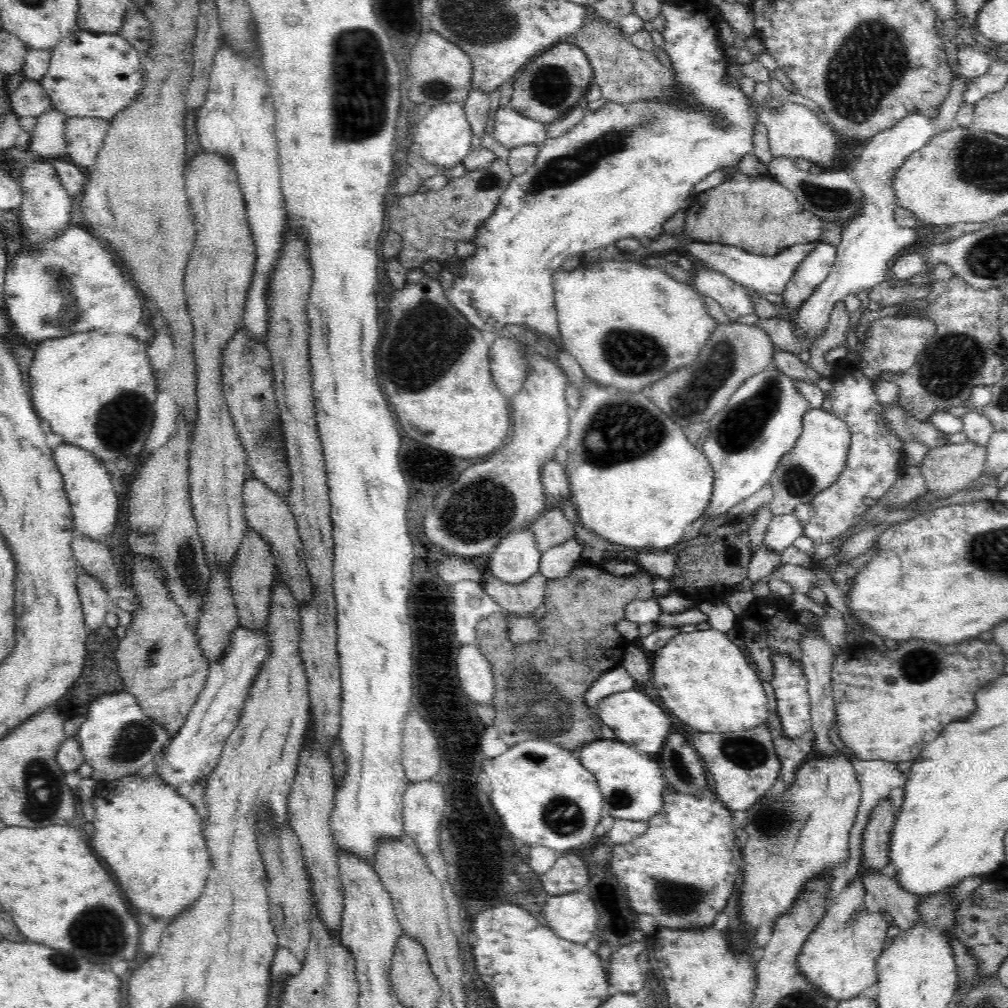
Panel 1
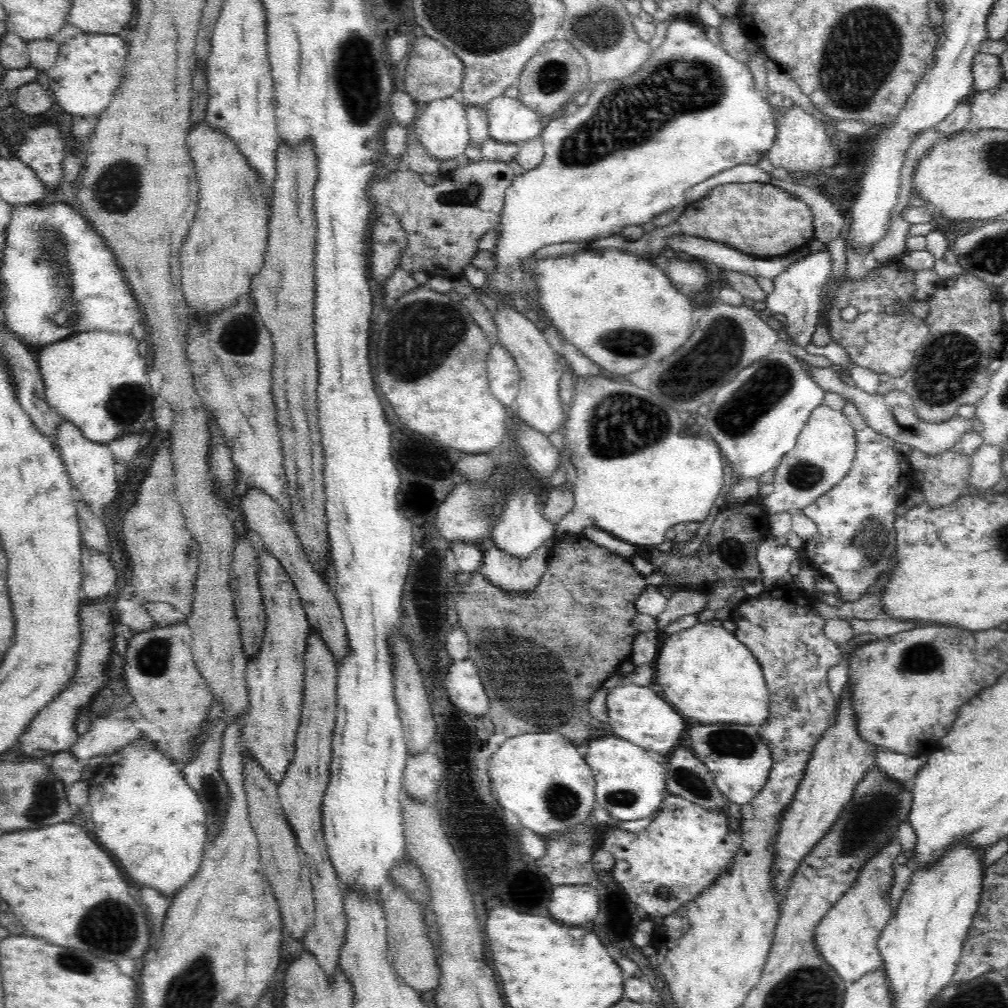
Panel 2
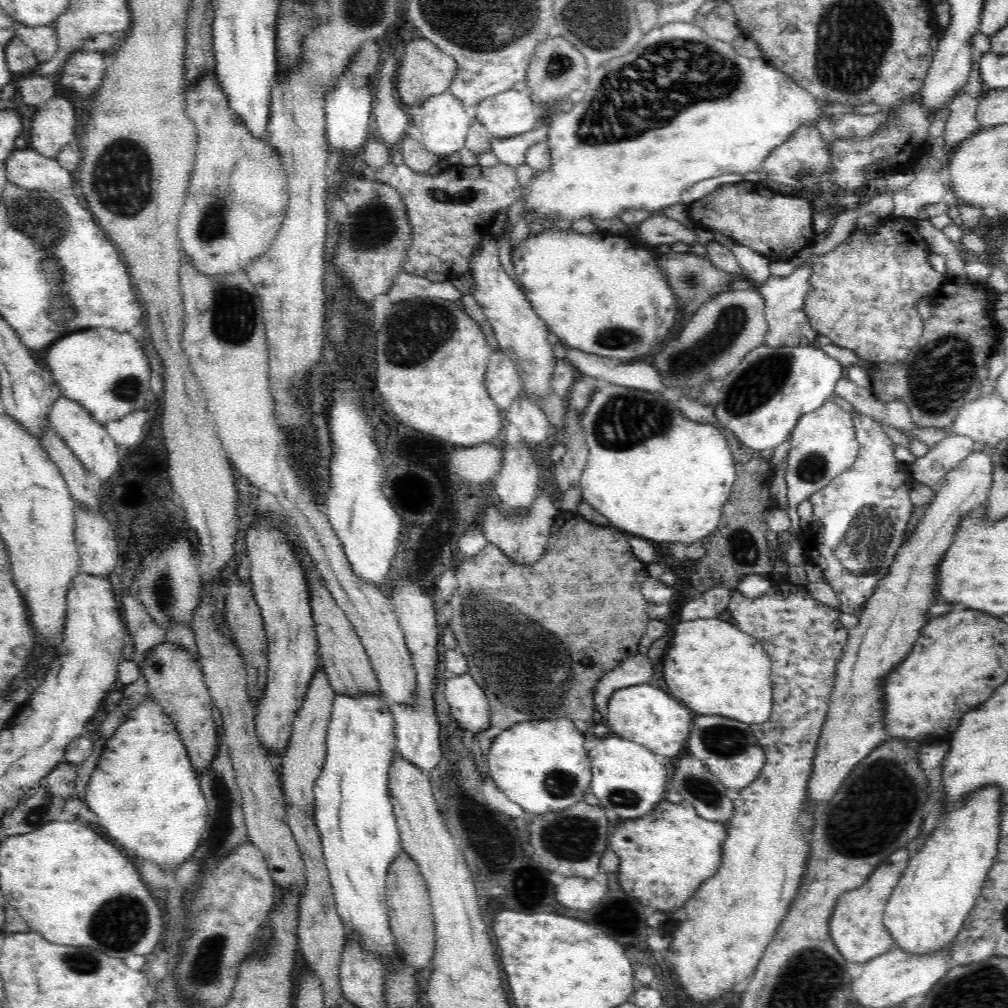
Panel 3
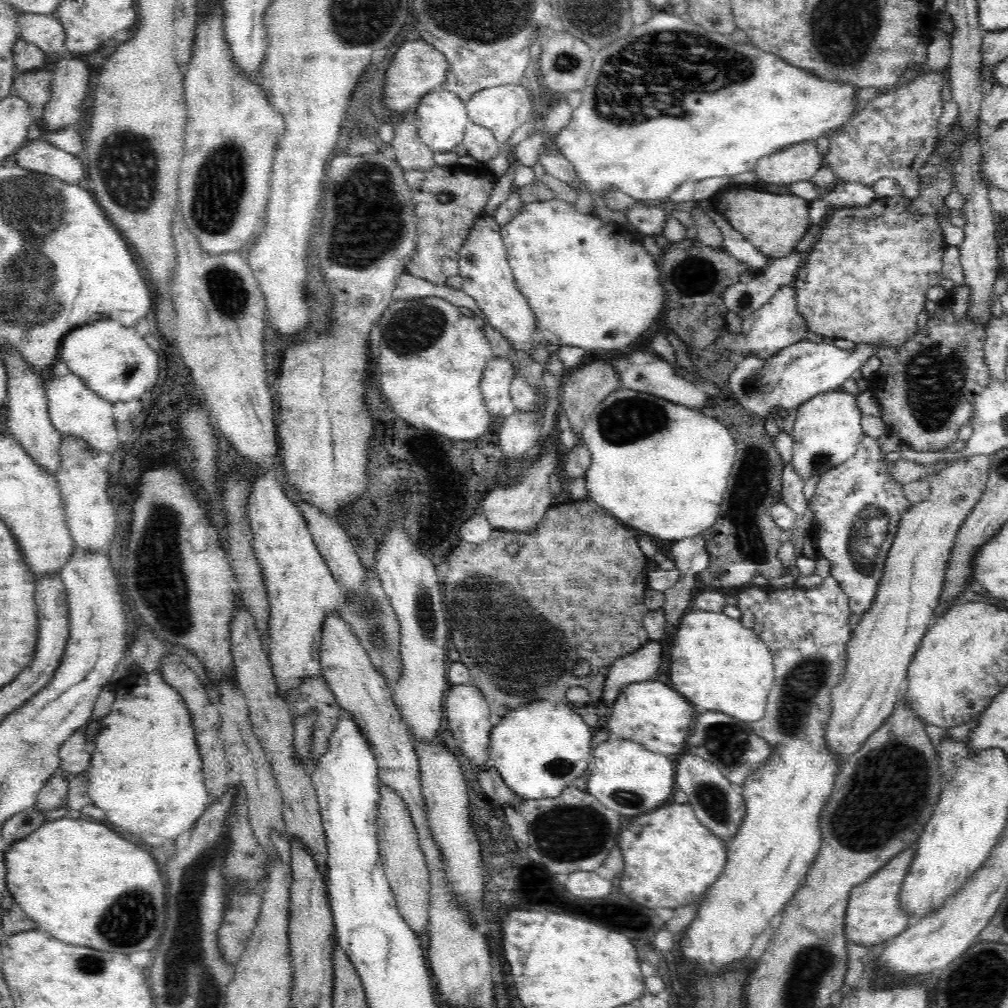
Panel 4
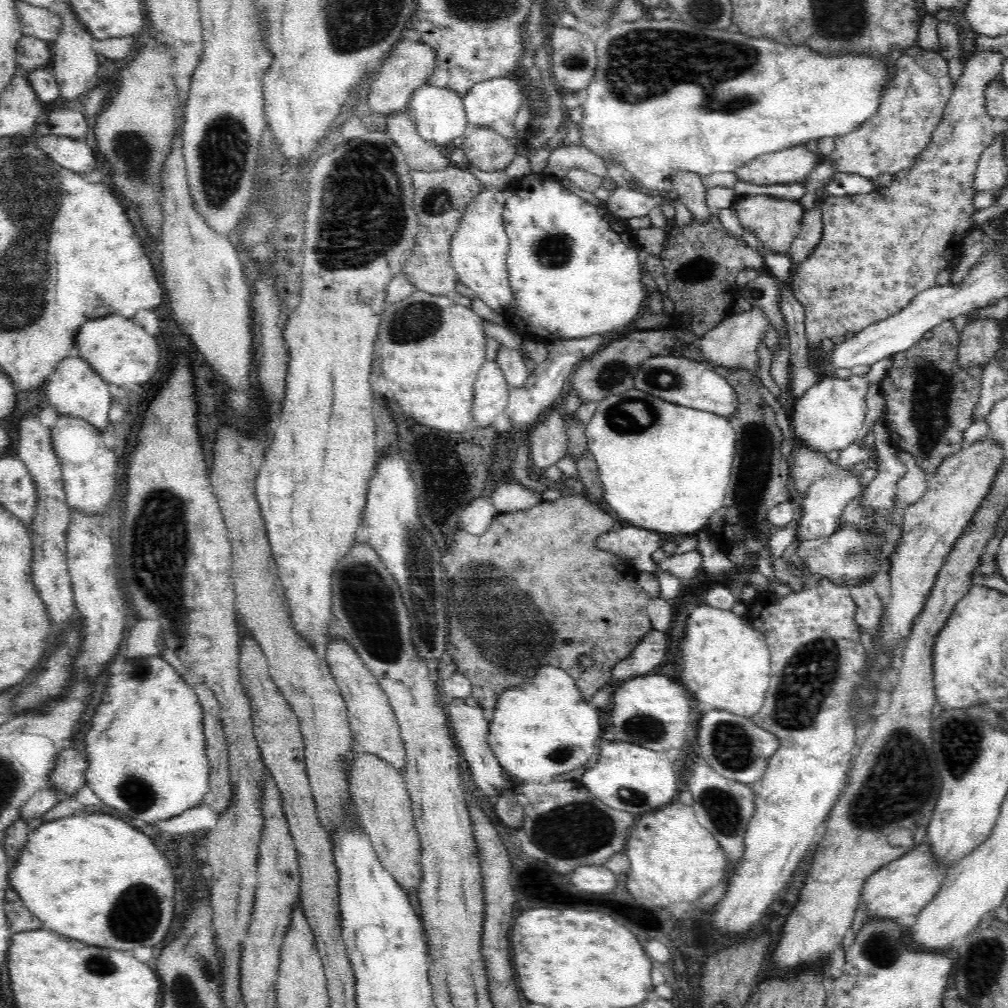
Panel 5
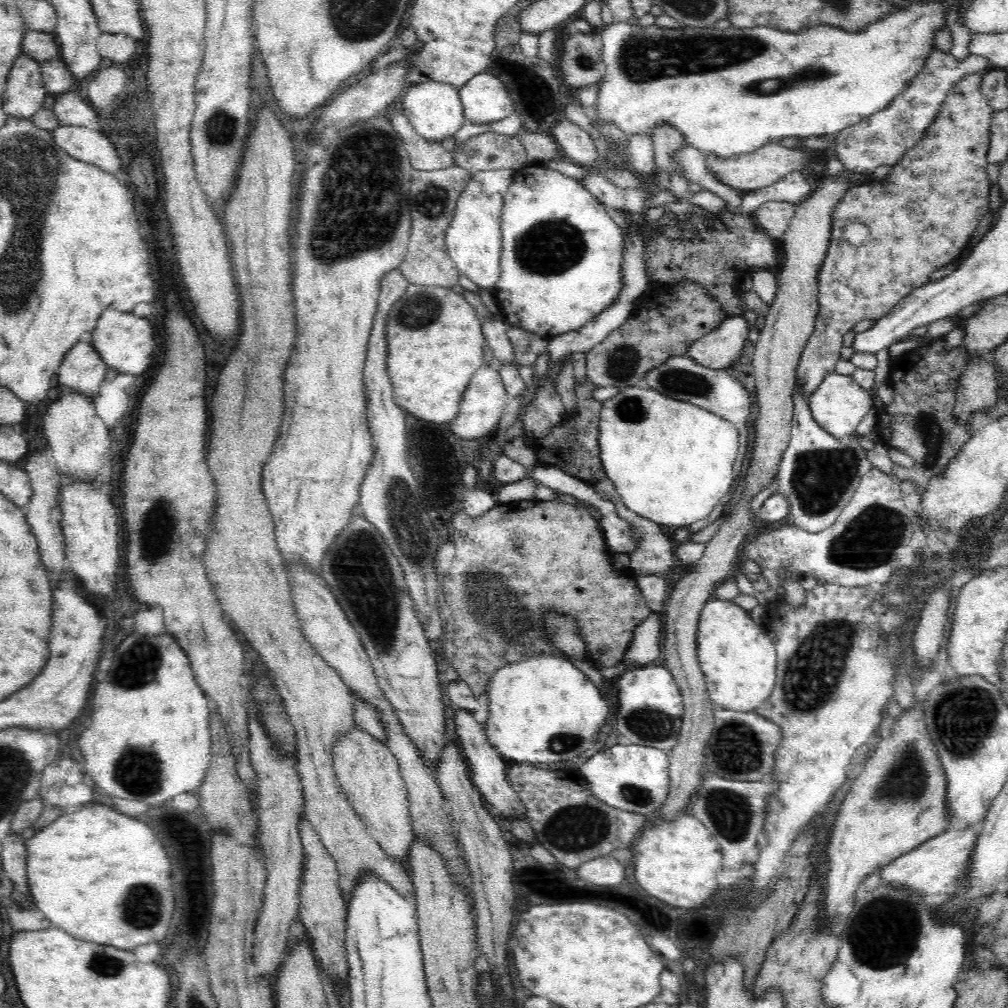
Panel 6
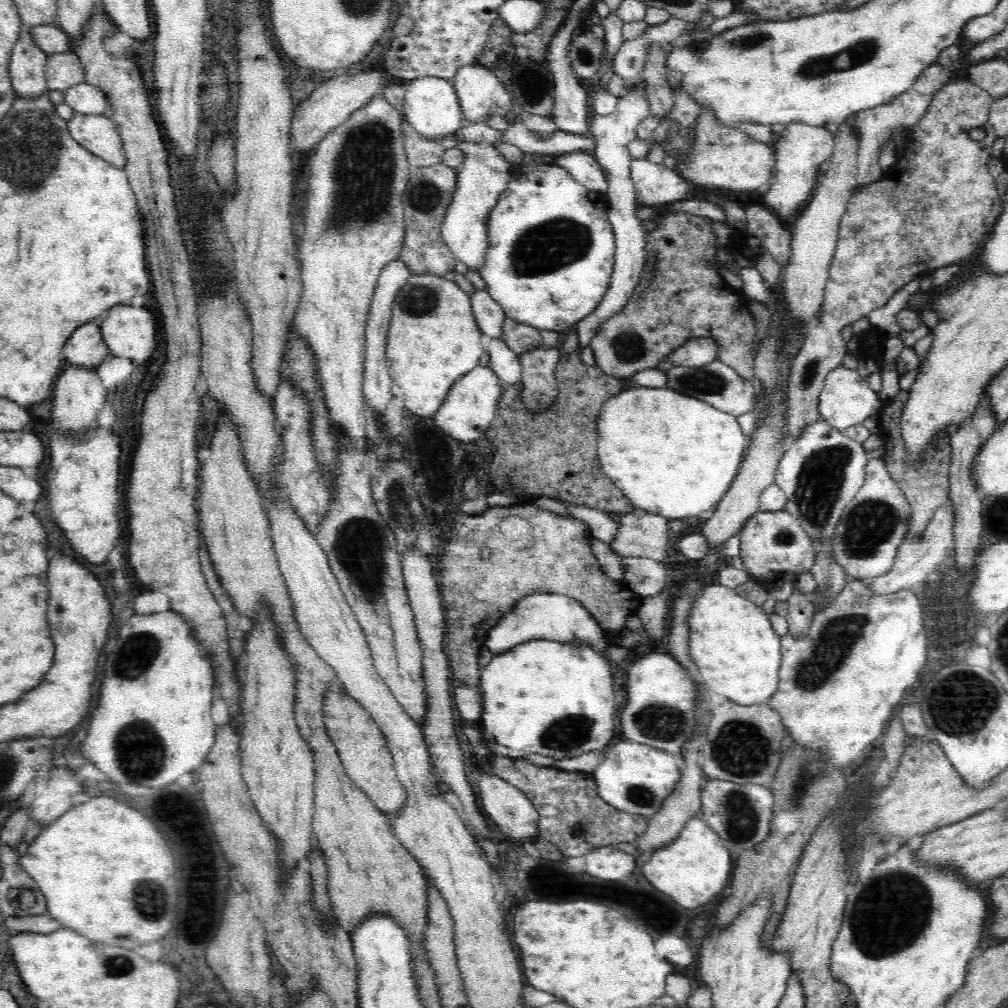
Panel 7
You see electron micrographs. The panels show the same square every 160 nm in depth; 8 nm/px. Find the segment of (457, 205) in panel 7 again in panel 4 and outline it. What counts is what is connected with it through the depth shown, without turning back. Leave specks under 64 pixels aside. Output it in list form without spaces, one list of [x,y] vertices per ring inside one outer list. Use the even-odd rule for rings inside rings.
[[[481,214],[474,222],[466,242],[458,256],[459,275],[462,277],[462,290],[468,294],[484,313],[490,325],[507,338],[514,351],[530,354],[538,350],[539,340],[537,319],[530,309],[528,300],[519,292],[512,267],[509,265],[507,248],[502,240],[500,228],[493,217]]]

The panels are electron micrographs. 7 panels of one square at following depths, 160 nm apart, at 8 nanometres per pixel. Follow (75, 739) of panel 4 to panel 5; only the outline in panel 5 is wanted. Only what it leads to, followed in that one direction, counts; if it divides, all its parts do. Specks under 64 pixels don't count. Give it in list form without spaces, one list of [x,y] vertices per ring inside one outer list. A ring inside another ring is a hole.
[[[72,748],[61,750],[50,781],[62,798],[75,795],[85,786],[88,761],[84,753]]]

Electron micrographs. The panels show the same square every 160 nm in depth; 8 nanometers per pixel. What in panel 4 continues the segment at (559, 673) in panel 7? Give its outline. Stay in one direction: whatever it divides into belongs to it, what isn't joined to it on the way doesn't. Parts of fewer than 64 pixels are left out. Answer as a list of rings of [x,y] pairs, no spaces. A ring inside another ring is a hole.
[[[536,700],[532,704],[520,706],[518,710],[510,710],[494,725],[489,738],[489,757],[498,775],[510,790],[524,800],[539,800],[544,798],[559,798],[566,788],[574,786],[578,778],[582,778],[586,766],[591,767],[590,759],[594,742],[592,742],[592,727],[586,726],[580,714],[557,700]]]

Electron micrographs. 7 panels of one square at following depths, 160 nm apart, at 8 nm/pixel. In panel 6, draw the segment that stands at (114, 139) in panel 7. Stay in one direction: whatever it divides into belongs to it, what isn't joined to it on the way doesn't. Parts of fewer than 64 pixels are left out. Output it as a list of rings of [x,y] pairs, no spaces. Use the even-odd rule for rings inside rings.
[[[58,126],[51,135],[68,156],[88,164],[95,164],[104,172],[117,174],[121,160],[116,146],[100,130],[78,126]]]

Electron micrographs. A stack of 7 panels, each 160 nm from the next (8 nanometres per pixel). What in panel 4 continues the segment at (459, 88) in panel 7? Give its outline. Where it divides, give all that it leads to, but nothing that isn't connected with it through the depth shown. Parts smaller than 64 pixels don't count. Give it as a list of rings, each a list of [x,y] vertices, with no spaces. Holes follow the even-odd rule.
[[[526,83],[518,84],[504,84],[502,86],[494,86],[493,88],[483,89],[474,97],[465,102],[467,106],[467,113],[471,123],[479,124],[489,128],[494,136],[497,138],[497,143],[501,149],[502,154],[506,154],[506,142],[514,130],[518,126],[522,126],[524,122],[528,121],[532,115],[532,100],[530,99]]]

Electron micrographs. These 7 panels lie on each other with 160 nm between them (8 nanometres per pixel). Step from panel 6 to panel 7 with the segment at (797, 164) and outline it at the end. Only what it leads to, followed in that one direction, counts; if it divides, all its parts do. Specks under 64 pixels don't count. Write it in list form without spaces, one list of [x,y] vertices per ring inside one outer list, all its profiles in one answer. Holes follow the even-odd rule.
[[[701,108],[697,122],[699,125],[695,130],[694,144],[690,146],[690,152],[686,154],[688,160],[680,160],[675,166],[682,178],[706,188],[722,188],[733,191],[754,191],[758,187],[762,187],[763,184],[770,182],[774,164],[776,164],[776,157],[774,157],[774,149],[771,144],[752,139],[739,128],[727,128],[727,126],[719,124],[711,108]]]

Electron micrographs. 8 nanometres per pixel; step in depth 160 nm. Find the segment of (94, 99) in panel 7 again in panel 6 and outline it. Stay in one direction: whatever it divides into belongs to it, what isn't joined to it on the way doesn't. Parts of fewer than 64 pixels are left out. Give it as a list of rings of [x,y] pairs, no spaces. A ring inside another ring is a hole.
[[[72,91],[61,93],[52,106],[58,126],[78,126],[100,130],[96,108]]]

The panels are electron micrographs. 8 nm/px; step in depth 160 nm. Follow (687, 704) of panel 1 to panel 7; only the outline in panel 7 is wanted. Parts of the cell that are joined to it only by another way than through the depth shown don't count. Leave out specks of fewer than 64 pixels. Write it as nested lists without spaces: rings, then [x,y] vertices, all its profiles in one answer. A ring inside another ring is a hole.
[[[718,583],[706,584],[698,594],[690,608],[688,616],[689,655],[696,664],[700,681],[706,688],[722,694],[742,706],[766,703],[778,690],[779,670],[781,667],[781,636],[779,636],[761,606],[740,596],[734,589],[726,588]]]

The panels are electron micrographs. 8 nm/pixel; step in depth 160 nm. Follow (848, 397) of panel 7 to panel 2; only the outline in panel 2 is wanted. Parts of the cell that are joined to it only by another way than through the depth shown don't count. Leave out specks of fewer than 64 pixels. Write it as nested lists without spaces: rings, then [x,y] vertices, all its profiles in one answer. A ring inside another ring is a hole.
[[[825,404],[818,406],[812,411],[804,429],[798,435],[794,448],[783,455],[776,466],[774,492],[758,497],[760,511],[766,510],[770,515],[780,512],[793,514],[816,502],[817,498],[844,480],[852,466],[856,447],[854,428],[843,411],[833,410]]]

